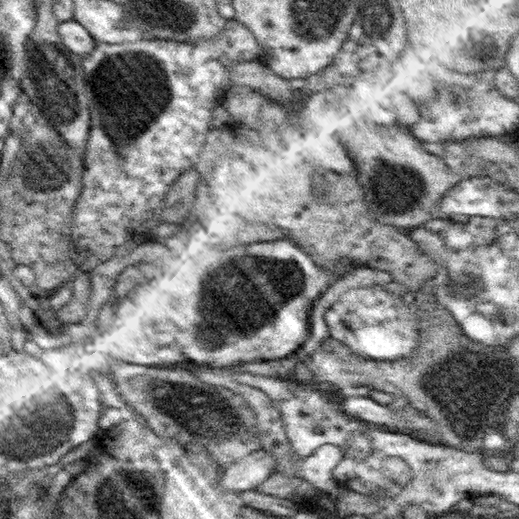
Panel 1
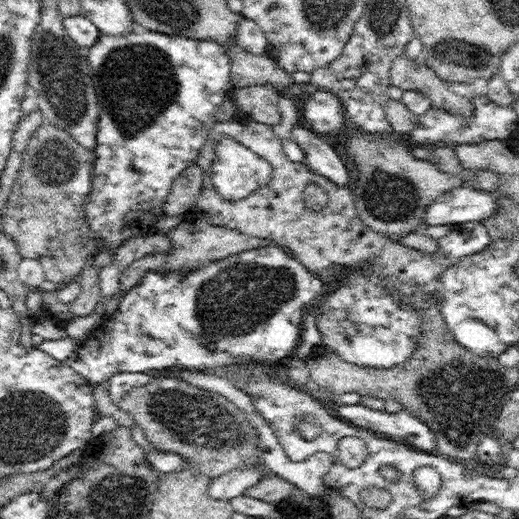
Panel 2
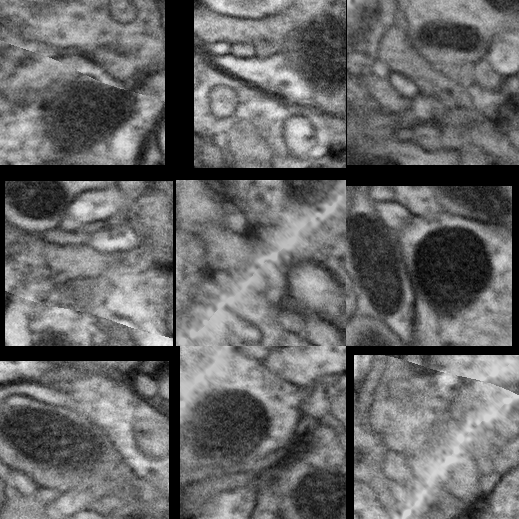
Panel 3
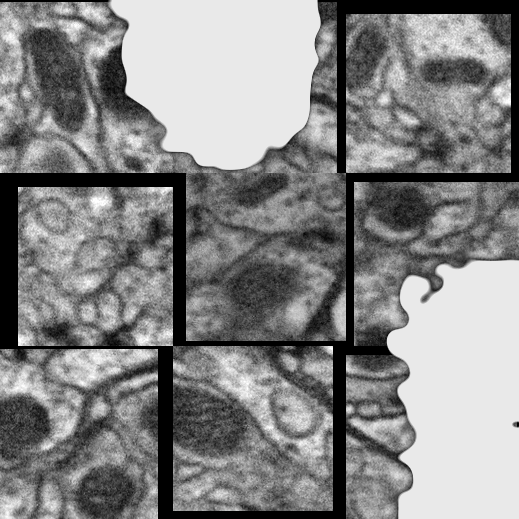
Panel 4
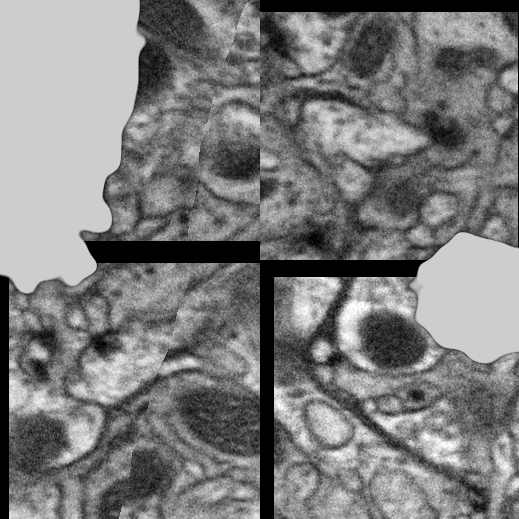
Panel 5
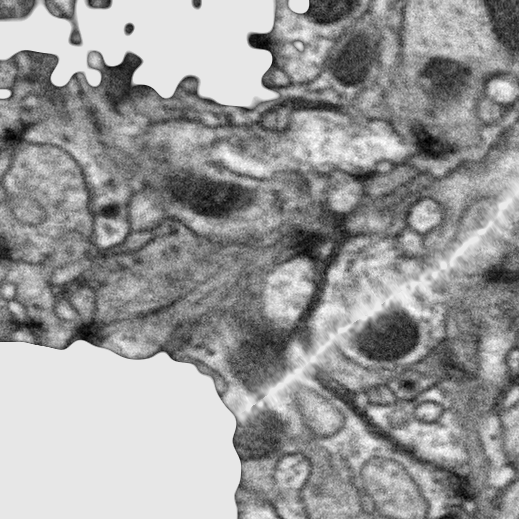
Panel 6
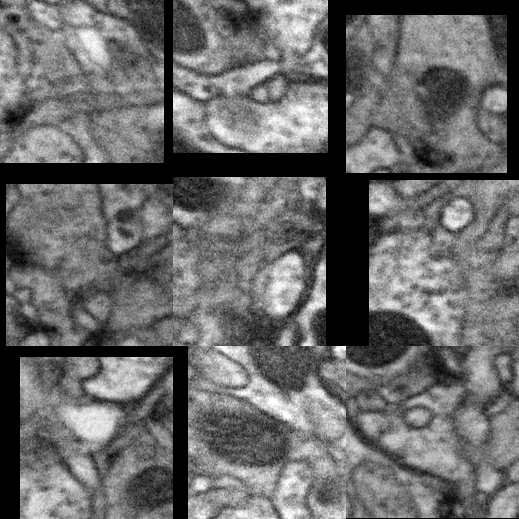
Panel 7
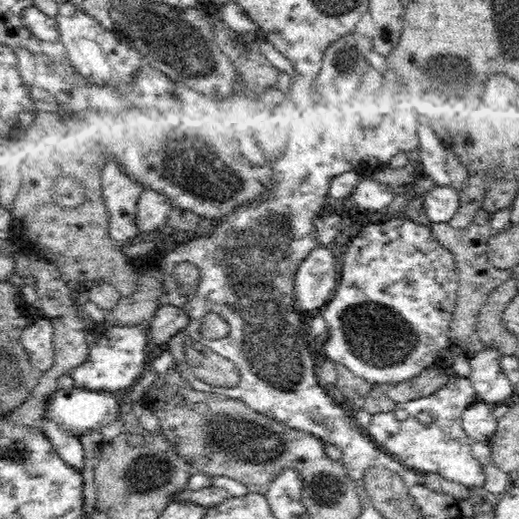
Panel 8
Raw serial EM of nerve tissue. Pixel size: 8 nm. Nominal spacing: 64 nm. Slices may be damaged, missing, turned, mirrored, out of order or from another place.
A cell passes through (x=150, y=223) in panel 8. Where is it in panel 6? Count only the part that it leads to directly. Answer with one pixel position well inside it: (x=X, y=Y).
(x=147, y=211)

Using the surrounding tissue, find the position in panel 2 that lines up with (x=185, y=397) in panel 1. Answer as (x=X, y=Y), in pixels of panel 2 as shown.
(x=177, y=403)

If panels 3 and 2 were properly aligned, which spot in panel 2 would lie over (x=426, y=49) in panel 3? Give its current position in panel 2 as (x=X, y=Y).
(x=439, y=68)

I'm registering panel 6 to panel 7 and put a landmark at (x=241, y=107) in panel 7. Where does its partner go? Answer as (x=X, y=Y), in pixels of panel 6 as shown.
(x=250, y=134)

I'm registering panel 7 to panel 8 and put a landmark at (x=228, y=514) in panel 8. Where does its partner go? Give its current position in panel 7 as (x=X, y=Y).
(x=233, y=515)

